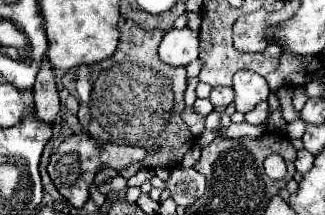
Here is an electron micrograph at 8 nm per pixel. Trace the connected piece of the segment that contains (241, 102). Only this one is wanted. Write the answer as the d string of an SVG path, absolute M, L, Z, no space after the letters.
M241 70L233 76L233 90L235 90L235 108L239 112L253 110L259 102L267 100L269 86L263 76L257 76L255 72Z

